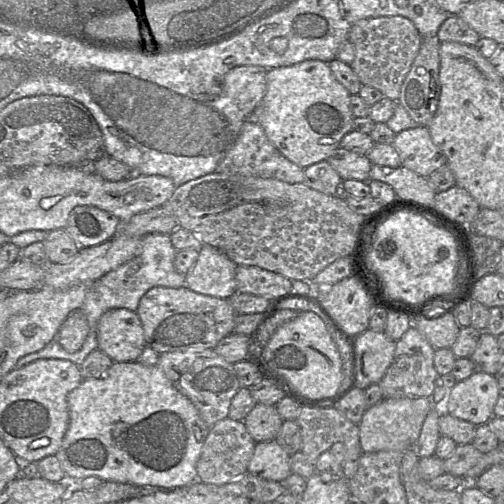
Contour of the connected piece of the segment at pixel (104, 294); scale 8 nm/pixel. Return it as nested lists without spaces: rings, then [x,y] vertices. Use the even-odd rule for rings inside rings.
[[[151,233],[142,237],[142,249],[139,254],[89,285],[81,309],[86,315],[90,329],[82,347],[71,353],[61,346],[57,338],[54,338],[40,351],[20,358],[15,369],[20,369],[38,359],[63,359],[80,366],[92,351],[98,349],[97,326],[100,317],[106,311],[114,308],[136,311],[141,298],[151,288],[156,286],[177,288],[186,285],[185,275],[178,272],[174,266],[176,253],[170,234]]]

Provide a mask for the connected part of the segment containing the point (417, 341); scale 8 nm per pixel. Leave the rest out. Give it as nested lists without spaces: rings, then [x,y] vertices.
[[[411,324],[405,333],[396,341],[393,360],[384,377],[379,382],[383,398],[429,397],[431,398],[437,377],[440,375],[434,366],[435,348],[421,332]]]

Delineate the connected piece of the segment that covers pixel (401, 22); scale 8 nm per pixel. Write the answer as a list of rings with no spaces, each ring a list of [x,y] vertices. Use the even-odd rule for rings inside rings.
[[[403,16],[362,19],[351,27],[348,40],[355,47],[355,58],[351,68],[361,84],[379,90],[385,98],[397,101],[401,86],[423,40],[415,25]]]

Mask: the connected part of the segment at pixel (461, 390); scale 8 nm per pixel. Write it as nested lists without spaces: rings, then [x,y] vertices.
[[[475,371],[457,382],[434,407],[439,408],[441,414],[449,413],[477,426],[487,423],[494,416],[494,406],[499,396],[497,376]]]

